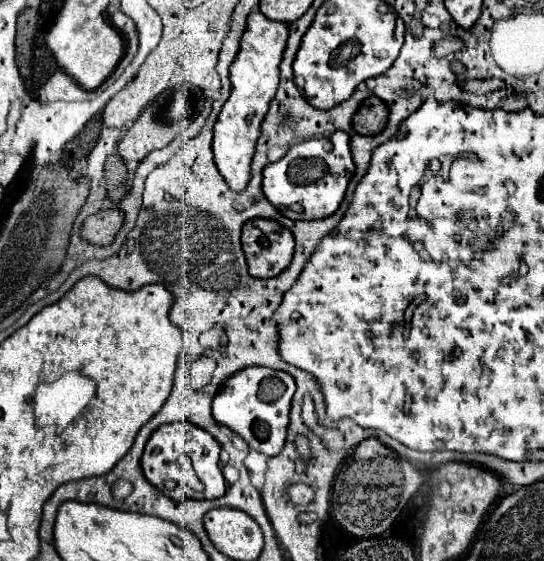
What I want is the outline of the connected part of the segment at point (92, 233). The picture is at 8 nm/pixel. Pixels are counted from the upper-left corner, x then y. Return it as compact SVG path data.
M119 208L113 210L101 210L93 216L89 216L83 224L83 240L97 244L97 246L107 246L115 240L117 232L123 226L123 212Z

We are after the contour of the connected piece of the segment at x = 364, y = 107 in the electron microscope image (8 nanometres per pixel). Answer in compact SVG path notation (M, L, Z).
M367 96L353 116L353 130L363 136L379 134L387 124L387 118L389 118L389 110L385 102L379 100L377 96Z

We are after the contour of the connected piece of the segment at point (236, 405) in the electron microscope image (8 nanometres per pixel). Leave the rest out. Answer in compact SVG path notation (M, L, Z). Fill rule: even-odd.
M251 366L245 368L237 374L233 374L229 380L225 380L215 398L213 398L213 418L231 428L235 434L239 434L251 450L263 452L267 456L277 456L285 444L285 434L287 434L287 424L289 424L289 410L291 410L291 398L295 394L295 380L293 376L289 376L287 372L279 372L279 370L271 370L271 368L261 368L261 366ZM267 378L277 378L283 382L285 390L281 392L281 396L277 400L259 400L259 390L263 380Z

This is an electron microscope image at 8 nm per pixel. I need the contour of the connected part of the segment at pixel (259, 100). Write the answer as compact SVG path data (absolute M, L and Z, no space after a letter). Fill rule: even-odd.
M259 10L249 14L247 30L241 38L241 50L231 64L231 96L225 102L213 136L213 156L219 172L231 190L243 192L249 182L249 166L255 152L255 142L261 134L261 122L269 110L269 102L275 98L279 84L279 64L289 36L289 24L271 20Z

